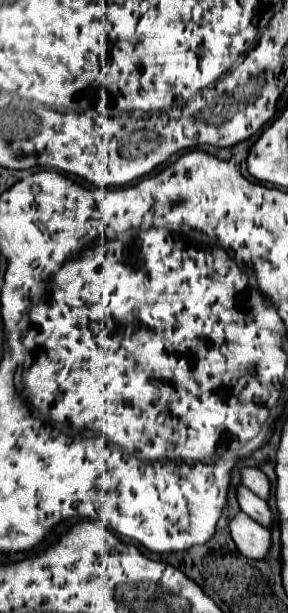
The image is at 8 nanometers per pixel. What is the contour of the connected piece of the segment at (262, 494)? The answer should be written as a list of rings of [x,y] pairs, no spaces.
[[[241,468],[241,484],[253,490],[259,498],[269,498],[269,480],[259,468]]]

